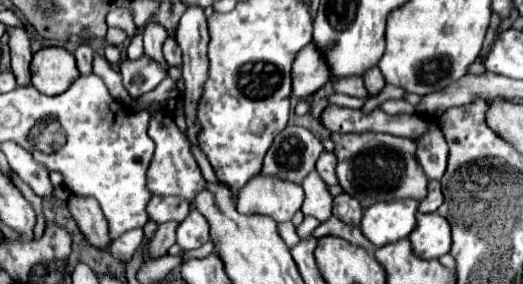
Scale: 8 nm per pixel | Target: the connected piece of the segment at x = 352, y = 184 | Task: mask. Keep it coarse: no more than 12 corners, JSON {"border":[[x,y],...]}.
{"border":[[333,134],[337,178],[363,208],[427,196],[417,144]]}

